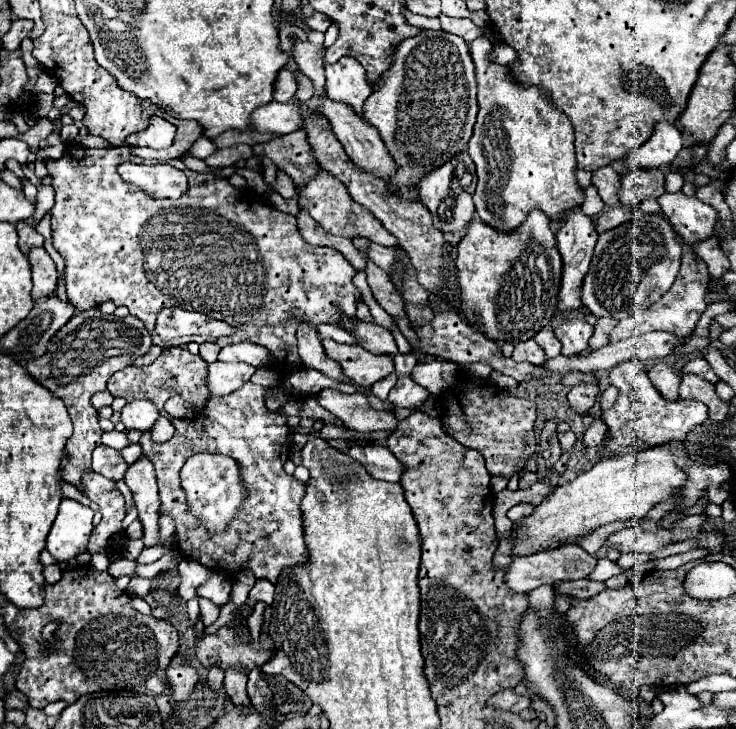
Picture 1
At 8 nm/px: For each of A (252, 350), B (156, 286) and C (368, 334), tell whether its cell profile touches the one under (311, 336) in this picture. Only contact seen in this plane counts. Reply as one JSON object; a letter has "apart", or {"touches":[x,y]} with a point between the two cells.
{"A":"apart","B":{"touches":[296,339]},"C":"apart"}

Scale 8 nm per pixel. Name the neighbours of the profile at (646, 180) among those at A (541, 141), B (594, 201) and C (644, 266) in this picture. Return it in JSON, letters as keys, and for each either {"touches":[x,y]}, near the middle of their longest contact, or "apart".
{"A":"apart","B":"apart","C":{"touches":[647,214]}}

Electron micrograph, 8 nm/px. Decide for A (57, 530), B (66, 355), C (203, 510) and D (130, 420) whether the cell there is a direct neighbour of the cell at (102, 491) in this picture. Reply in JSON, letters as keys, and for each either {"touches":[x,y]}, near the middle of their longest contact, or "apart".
{"A":{"touches":[89,538]},"B":{"touches":[83,476]},"C":"apart","D":"apart"}

